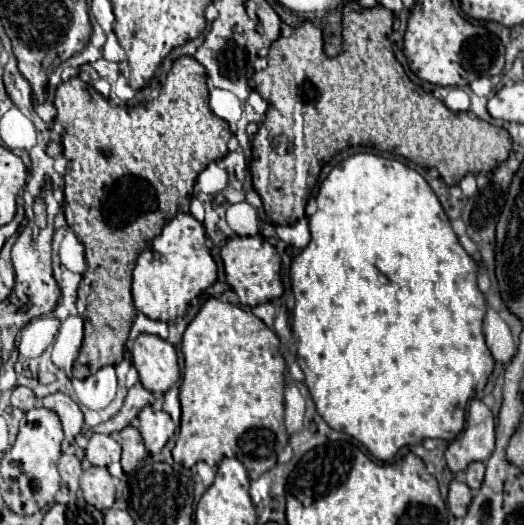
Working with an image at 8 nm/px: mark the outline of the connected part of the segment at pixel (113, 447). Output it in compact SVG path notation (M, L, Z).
M93 434L89 438L85 454L93 466L109 466L111 462L117 462L121 458L121 446L111 436Z

